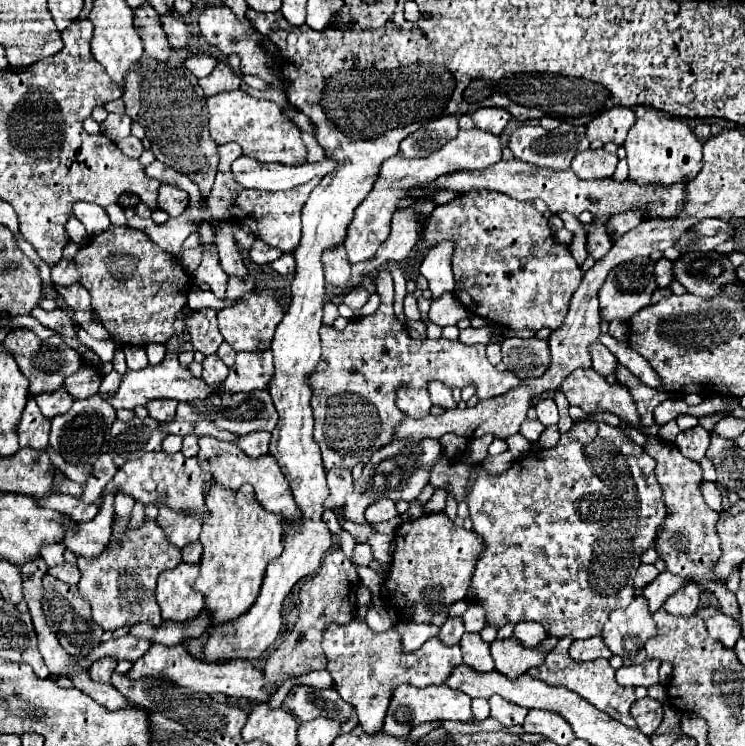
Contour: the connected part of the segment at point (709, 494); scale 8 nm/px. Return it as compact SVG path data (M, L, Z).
M703 481L703 483L701 483L701 493L703 493L707 505L709 505L713 511L721 513L721 491L719 491L719 487L717 487L715 483Z

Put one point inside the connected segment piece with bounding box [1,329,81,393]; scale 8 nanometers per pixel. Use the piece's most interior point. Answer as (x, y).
(49, 361)

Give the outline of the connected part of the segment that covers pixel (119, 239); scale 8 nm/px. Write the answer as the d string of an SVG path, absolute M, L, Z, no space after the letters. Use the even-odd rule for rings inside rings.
M111 225L75 255L79 283L91 295L91 307L113 339L131 345L167 343L173 337L175 315L187 305L191 279L183 275L177 257L155 245L145 233L127 225Z

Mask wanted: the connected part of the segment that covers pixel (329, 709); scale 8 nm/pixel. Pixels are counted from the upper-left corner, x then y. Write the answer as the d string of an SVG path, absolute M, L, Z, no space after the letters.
M299 685L289 691L283 705L299 721L313 721L315 717L327 717L343 725L353 715L353 705L345 703L335 689L315 689Z

